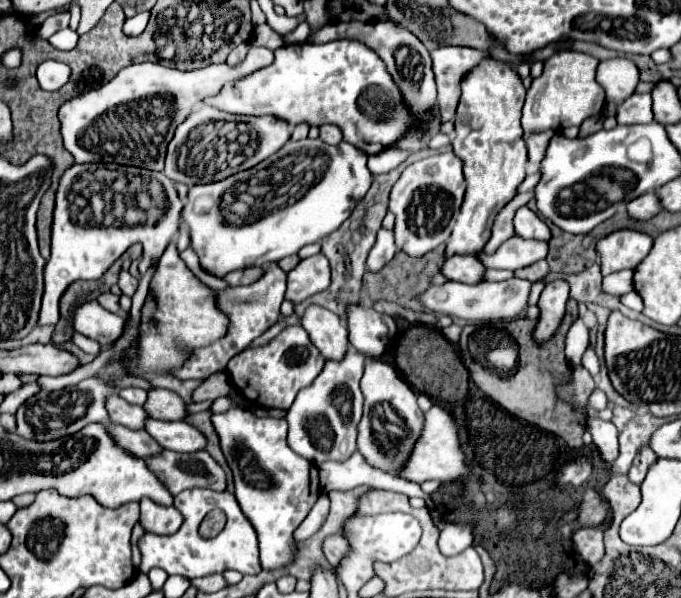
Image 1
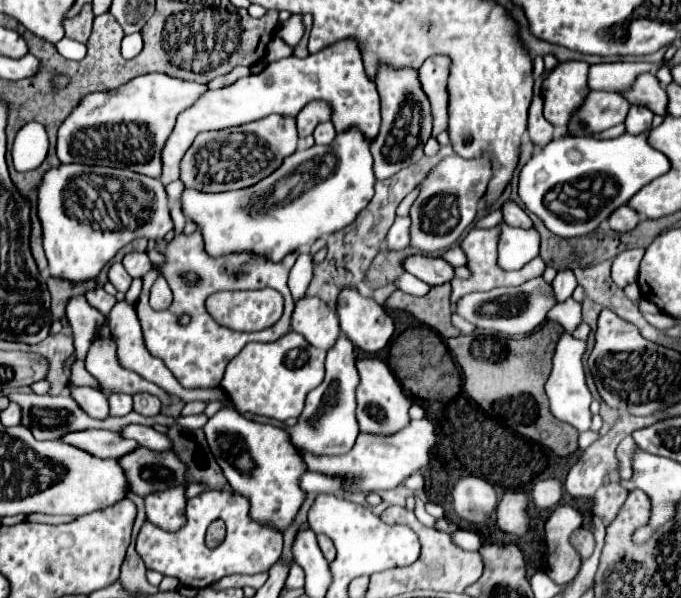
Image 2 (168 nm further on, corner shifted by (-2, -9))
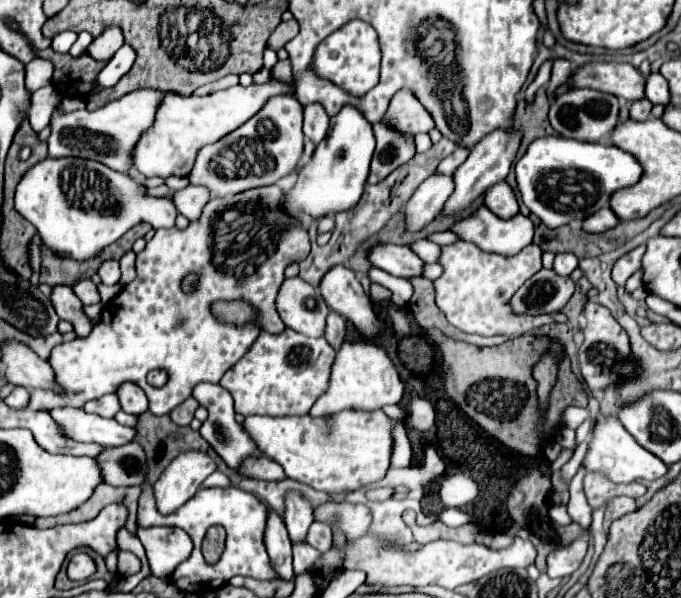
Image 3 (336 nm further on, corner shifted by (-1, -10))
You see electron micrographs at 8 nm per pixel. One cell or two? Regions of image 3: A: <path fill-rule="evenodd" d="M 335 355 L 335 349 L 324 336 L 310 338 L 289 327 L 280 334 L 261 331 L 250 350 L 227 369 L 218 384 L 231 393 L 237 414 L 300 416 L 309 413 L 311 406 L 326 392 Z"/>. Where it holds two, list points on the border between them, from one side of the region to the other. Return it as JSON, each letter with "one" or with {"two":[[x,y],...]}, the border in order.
{"A":"one"}

